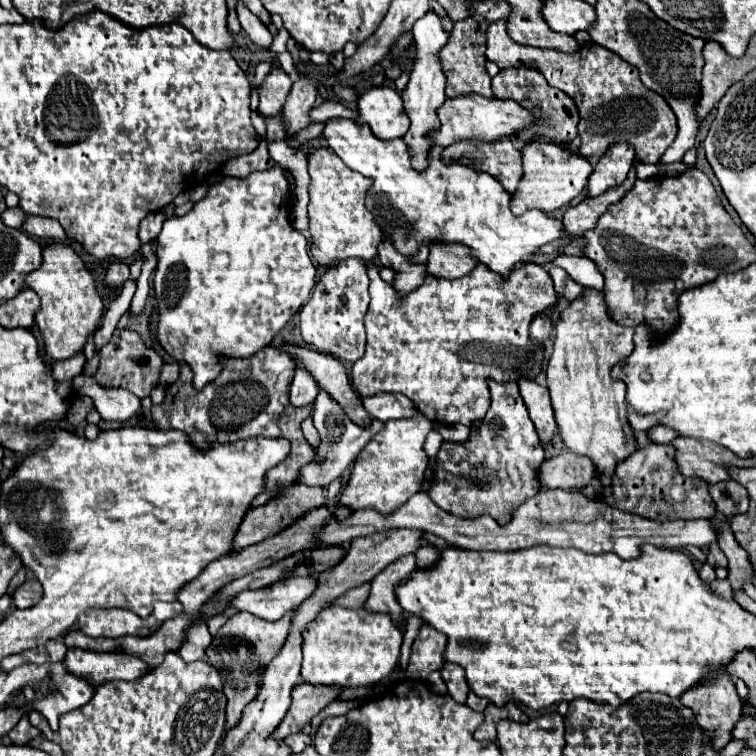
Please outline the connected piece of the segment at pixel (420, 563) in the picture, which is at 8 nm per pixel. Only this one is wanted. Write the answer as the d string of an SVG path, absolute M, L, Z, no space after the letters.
M421 546L415 553L417 558L417 567L427 569L436 564L439 559L439 554L433 546Z

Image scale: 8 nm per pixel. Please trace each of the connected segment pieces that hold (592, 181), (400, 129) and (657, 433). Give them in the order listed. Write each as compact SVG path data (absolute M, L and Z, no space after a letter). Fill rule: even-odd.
M627 143L611 145L605 155L601 155L597 167L589 177L589 197L597 197L609 187L621 185L635 161L635 149Z
M377 87L365 91L357 103L357 111L357 121L367 123L373 135L383 141L403 137L411 125L403 109L401 95L391 87Z
M659 425L659 429L649 429L647 433L651 433L653 443L671 443L675 437L679 437L679 433L667 425Z

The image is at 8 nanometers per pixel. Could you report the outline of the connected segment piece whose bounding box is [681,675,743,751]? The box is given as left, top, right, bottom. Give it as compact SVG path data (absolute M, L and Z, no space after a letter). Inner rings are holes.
M729 675L723 677L723 681L715 681L715 685L699 685L699 689L691 689L691 693L683 693L681 701L685 707L689 707L695 713L697 727L703 731L705 741L709 741L715 751L723 749L733 739L731 731L743 717L743 703L739 699Z

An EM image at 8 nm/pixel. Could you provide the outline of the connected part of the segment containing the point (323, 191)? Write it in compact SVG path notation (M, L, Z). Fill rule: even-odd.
M313 147L309 157L309 231L311 231L311 257L319 265L333 265L343 257L359 257L359 259L375 259L377 245L383 239L379 225L373 219L373 213L365 207L365 197L371 187L371 179L355 173L335 157L325 147Z

